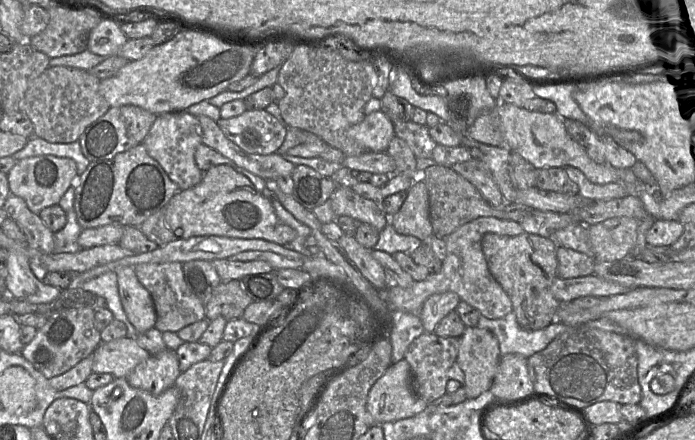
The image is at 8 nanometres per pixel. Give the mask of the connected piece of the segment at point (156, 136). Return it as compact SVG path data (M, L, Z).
M187 111L157 115L143 144L148 154L162 166L180 190L190 189L202 181L204 172L198 168L195 162L196 149L202 144L202 127L196 116Z

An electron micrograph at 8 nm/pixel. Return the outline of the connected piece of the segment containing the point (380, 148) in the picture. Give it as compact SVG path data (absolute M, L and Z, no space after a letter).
M381 110L374 111L347 130L347 136L364 146L367 151L386 152L395 136L394 123Z

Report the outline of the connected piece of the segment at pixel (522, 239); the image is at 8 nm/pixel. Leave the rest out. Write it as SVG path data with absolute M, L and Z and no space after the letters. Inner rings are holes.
M524 231L517 236L486 233L481 239L481 247L490 273L512 302L519 326L526 331L535 331L554 322L560 306L550 291L552 282L558 277L557 244L550 237Z

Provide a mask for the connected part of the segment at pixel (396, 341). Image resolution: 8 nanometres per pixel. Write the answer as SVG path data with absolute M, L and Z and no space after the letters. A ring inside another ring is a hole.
M393 312L388 339L392 347L391 360L396 363L404 359L411 342L424 331L418 313Z

